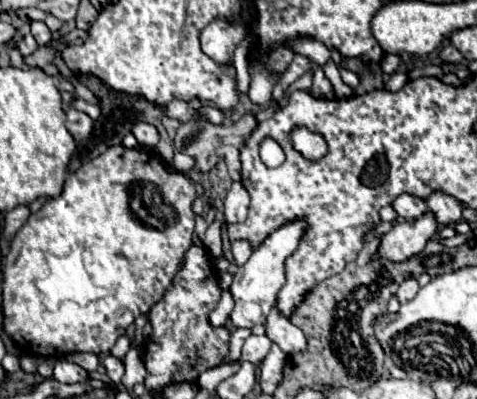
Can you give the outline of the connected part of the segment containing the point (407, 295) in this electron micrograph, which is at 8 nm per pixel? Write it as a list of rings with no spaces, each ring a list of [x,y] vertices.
[[[406,279],[406,281],[400,285],[396,297],[398,297],[400,303],[408,303],[408,301],[412,301],[412,299],[416,297],[418,289],[420,289],[420,285],[418,285],[416,279]]]

